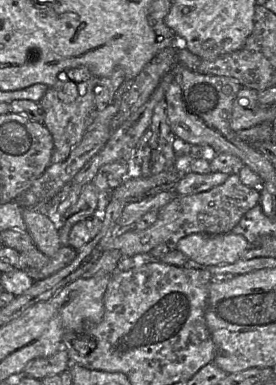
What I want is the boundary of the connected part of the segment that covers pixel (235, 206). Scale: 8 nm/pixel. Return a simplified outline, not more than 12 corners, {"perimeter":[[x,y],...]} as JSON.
{"perimeter":[[229,174],[209,191],[176,196],[156,222],[117,231],[98,252],[144,258],[191,234],[226,234],[259,204]]}

